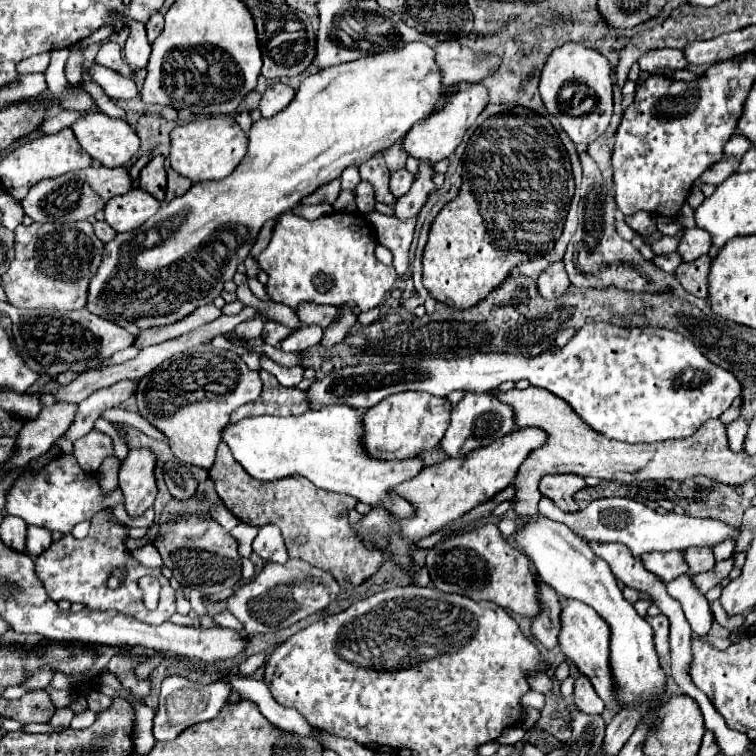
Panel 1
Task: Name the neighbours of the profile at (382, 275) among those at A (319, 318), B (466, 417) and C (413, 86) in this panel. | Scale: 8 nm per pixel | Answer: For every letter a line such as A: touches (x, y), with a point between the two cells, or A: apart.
A: touches (317, 303)
B: apart
C: touches (284, 213)

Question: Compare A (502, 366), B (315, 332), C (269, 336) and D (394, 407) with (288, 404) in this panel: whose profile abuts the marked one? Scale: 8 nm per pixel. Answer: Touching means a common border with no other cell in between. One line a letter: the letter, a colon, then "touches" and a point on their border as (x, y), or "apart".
A: touches (306, 400)
B: apart
C: apart
D: apart

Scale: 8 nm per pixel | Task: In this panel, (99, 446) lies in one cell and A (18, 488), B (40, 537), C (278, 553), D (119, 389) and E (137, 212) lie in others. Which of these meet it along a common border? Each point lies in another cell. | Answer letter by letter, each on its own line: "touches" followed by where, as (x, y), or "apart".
A: touches (81, 467)
B: apart
C: apart
D: touches (83, 435)
E: apart

